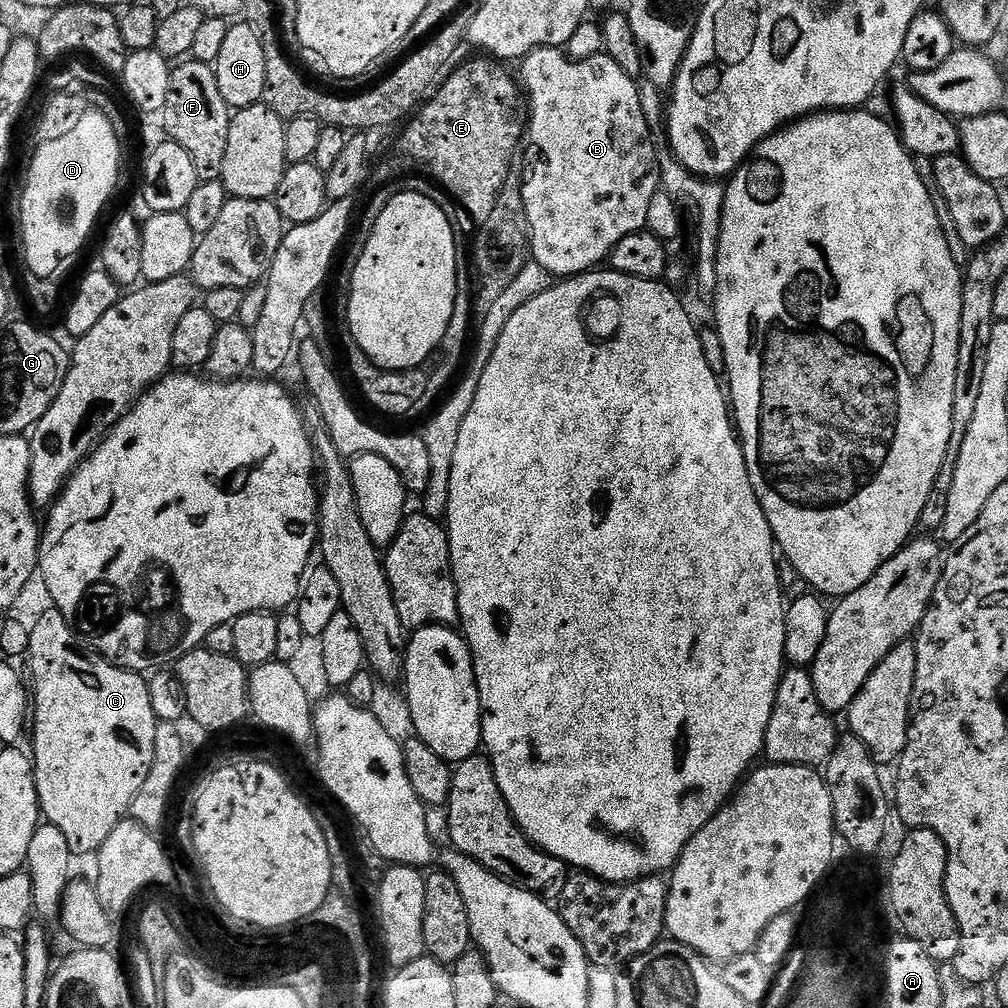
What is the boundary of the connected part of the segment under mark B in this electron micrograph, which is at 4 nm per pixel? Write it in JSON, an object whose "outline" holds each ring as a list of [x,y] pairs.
{"outline":[[[536,48],[525,56],[519,65],[522,88],[530,97],[530,119],[526,124],[526,143],[532,148],[531,164],[534,166],[532,180],[528,180],[528,216],[532,216],[532,234],[529,236],[530,256],[538,266],[542,266],[553,278],[571,278],[593,271],[597,266],[611,257],[615,247],[628,235],[647,229],[646,214],[650,210],[650,201],[654,194],[661,191],[660,168],[656,160],[656,145],[651,129],[639,101],[640,90],[635,79],[627,76],[626,71],[618,66],[607,54],[591,56],[585,60],[572,60],[558,48]]]}

